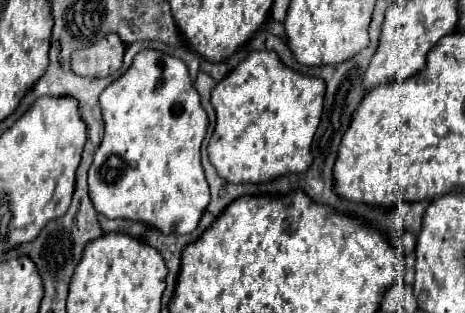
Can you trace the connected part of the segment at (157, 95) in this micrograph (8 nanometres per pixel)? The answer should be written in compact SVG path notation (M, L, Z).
M142 50L134 56L132 60L132 66L126 70L124 76L120 76L116 82L112 82L102 94L100 94L100 108L102 108L102 118L104 118L104 138L102 138L102 144L100 148L96 150L94 154L94 162L90 166L90 178L88 178L88 184L90 184L90 198L92 198L92 204L96 208L98 214L104 214L106 218L128 218L128 220L140 220L144 224L150 224L150 226L156 226L162 234L190 234L204 210L208 208L210 204L210 190L208 190L208 182L204 178L204 170L202 170L202 164L200 164L200 146L204 142L204 136L206 136L206 128L208 128L208 116L200 104L200 96L194 88L194 82L188 74L188 68L186 64L180 60L180 58L174 58L174 56L168 56L164 52L158 52L158 50Z

